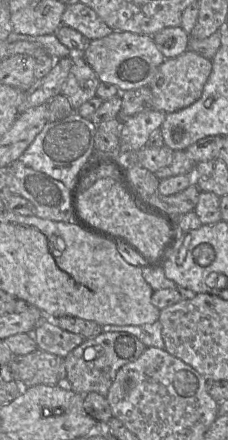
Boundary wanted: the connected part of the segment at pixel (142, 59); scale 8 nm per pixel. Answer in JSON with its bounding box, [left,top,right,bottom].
[82,31,166,92]

